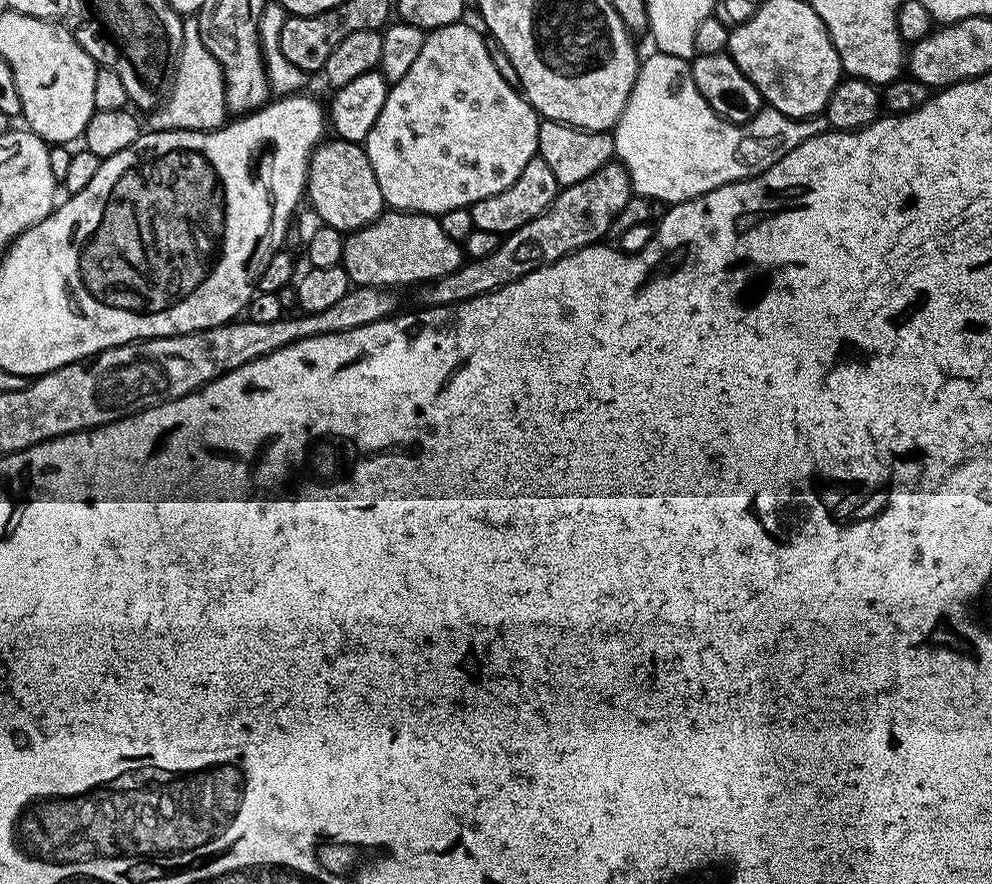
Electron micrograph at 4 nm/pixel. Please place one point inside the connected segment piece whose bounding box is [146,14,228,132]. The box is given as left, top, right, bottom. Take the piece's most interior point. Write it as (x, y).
(196, 101)

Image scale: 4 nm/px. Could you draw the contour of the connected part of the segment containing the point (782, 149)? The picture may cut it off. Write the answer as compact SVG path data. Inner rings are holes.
M655 50L649 52L648 57L640 60L640 69L636 71L632 93L614 129L616 156L630 174L632 191L637 197L647 198L661 205L664 203L664 206L693 200L695 196L718 190L718 186L748 180L751 176L770 170L774 162L790 154L790 150L794 150L802 142L829 131L827 119L794 120L777 108L767 106L761 107L760 113L750 122L731 124L711 108L706 98L702 98L702 94L698 94L698 86L694 86L694 74L689 61L674 58L674 54L662 54Z

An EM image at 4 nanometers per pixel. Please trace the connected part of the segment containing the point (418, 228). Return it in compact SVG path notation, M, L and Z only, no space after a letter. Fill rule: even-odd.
M386 210L365 228L344 236L340 264L353 285L401 290L407 284L423 286L456 272L465 260L463 247L457 241L446 238L437 217Z

